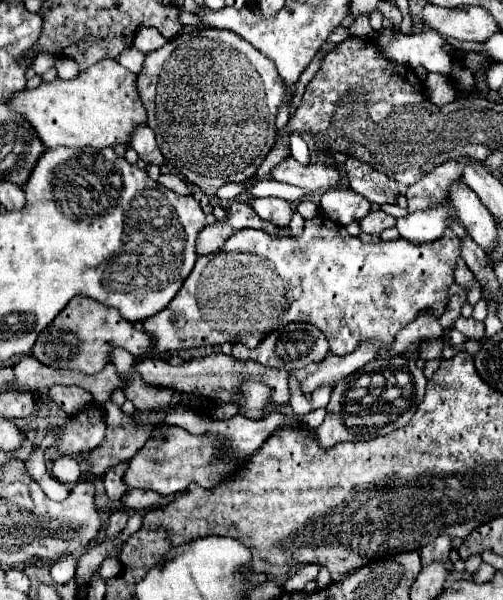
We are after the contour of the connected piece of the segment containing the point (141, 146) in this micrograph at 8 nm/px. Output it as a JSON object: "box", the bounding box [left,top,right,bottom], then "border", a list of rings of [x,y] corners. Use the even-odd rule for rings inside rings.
{"box":[132,126,164,166],"border":[[[138,126],[132,134],[132,148],[136,150],[138,158],[144,160],[146,164],[156,164],[164,166],[164,156],[156,146],[154,132],[148,126]]]}

